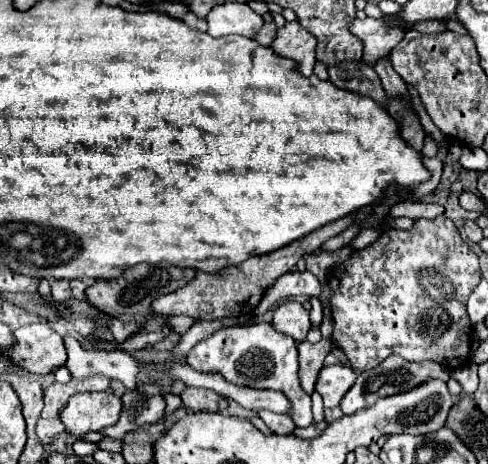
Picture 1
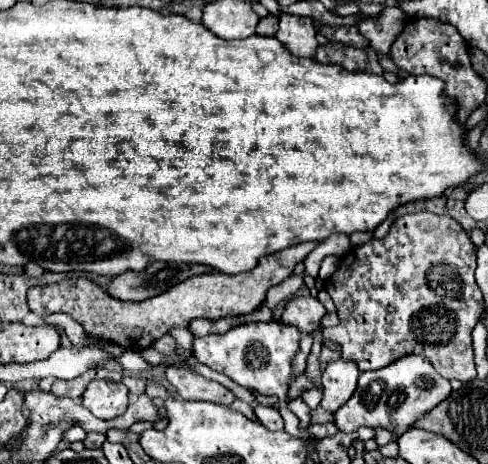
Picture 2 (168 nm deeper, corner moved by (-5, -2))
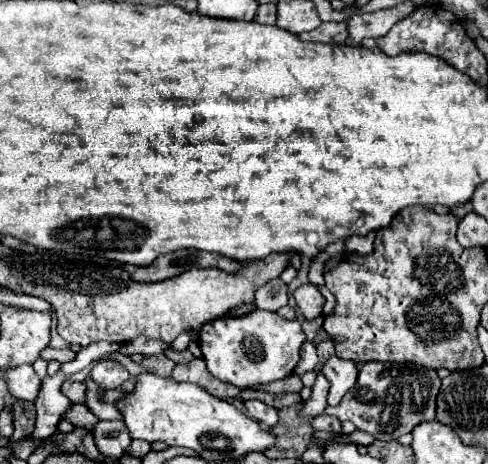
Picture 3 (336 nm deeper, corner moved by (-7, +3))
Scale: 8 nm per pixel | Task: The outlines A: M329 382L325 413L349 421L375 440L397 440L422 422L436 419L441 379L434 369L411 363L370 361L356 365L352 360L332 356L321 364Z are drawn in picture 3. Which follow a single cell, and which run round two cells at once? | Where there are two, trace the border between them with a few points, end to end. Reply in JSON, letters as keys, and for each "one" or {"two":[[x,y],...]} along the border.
{"A":{"two":[[359,366],[354,385],[337,404],[329,405]]}}

